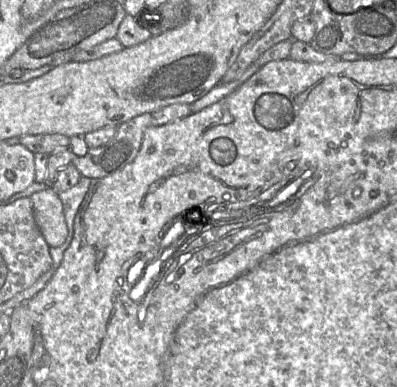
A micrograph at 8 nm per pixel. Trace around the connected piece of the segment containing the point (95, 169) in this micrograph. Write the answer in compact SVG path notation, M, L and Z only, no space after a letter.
M171 104L159 110L143 113L132 119L120 124L114 137L106 144L97 148L90 148L84 156L77 156L71 153L71 163L79 170L81 176L90 179L98 179L108 176L116 171L121 170L125 165L134 160L138 154L144 132L147 128L160 126L191 114L191 106L189 104Z

